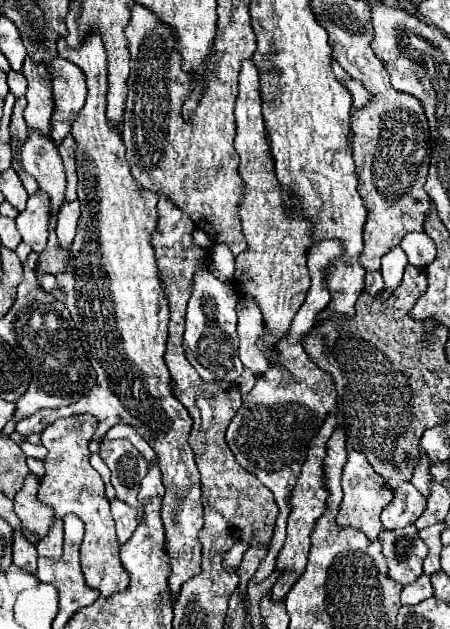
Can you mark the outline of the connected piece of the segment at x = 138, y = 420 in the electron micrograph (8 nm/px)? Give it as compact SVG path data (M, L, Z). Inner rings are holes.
M90 31L78 47L68 47L66 39L60 37L58 53L84 71L88 99L72 123L82 217L76 239L70 245L72 257L68 267L56 277L60 289L54 289L50 295L62 301L70 311L80 333L82 347L98 377L96 385L78 403L60 409L42 409L18 421L16 431L28 437L32 433L42 433L56 419L80 413L90 413L98 419L94 439L100 439L116 423L136 427L144 441L156 451L162 469L162 481L166 487L162 497L162 523L172 565L168 585L172 595L178 595L180 585L200 573L202 547L198 531L202 529L202 501L200 473L188 445L192 419L184 405L180 405L172 395L170 375L164 363L170 313L166 295L160 287L154 249L150 245L150 235L158 221L158 195L134 185L134 177L124 155L126 147L120 139L122 133L118 129L110 129L110 121L106 121L108 57L100 33Z

